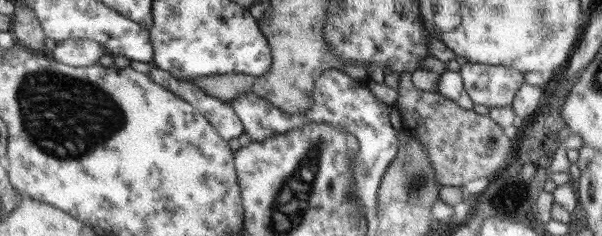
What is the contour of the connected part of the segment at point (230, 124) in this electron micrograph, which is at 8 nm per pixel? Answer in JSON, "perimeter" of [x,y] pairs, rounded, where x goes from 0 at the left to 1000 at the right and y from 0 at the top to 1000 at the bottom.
{"perimeter":[[[251,275],[246,318],[262,360],[299,403],[314,445],[326,453],[329,479],[339,483],[375,597],[394,589],[407,559],[404,517],[382,436],[369,432],[365,415],[342,394],[321,347],[296,339],[256,275]]]}

